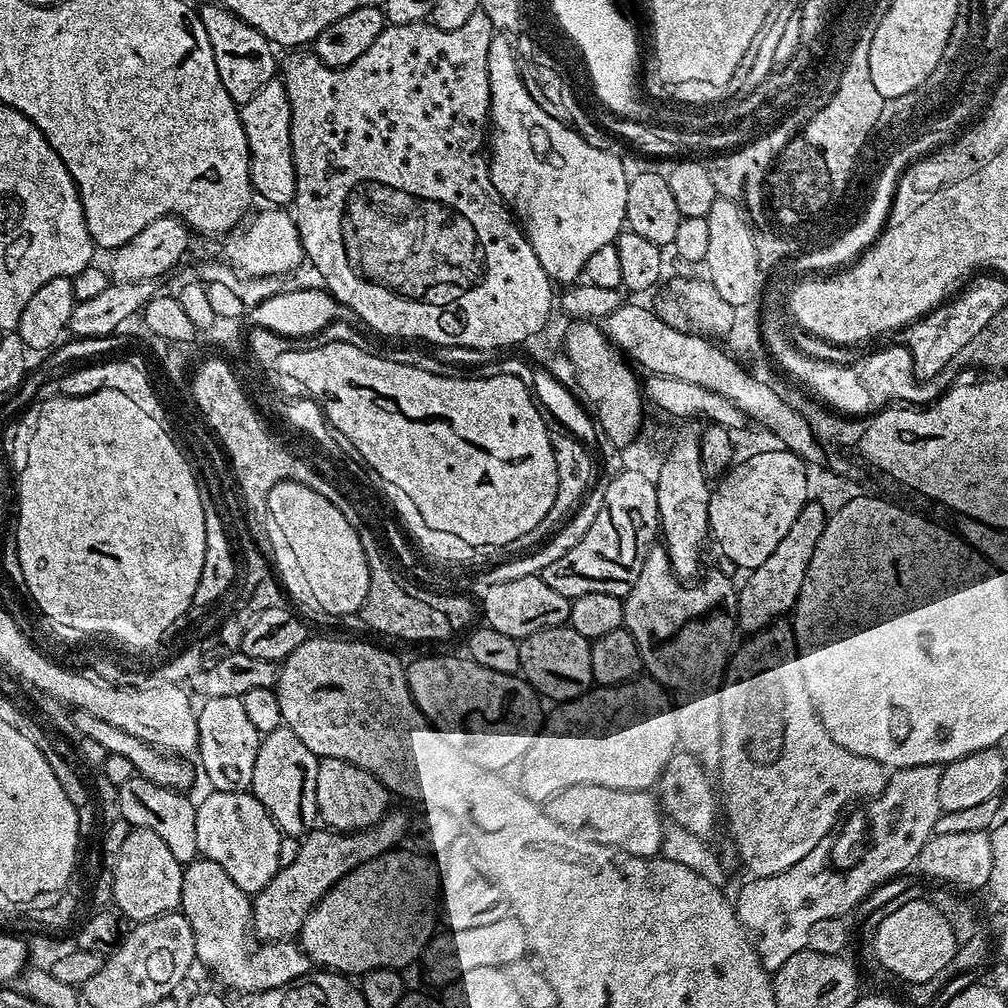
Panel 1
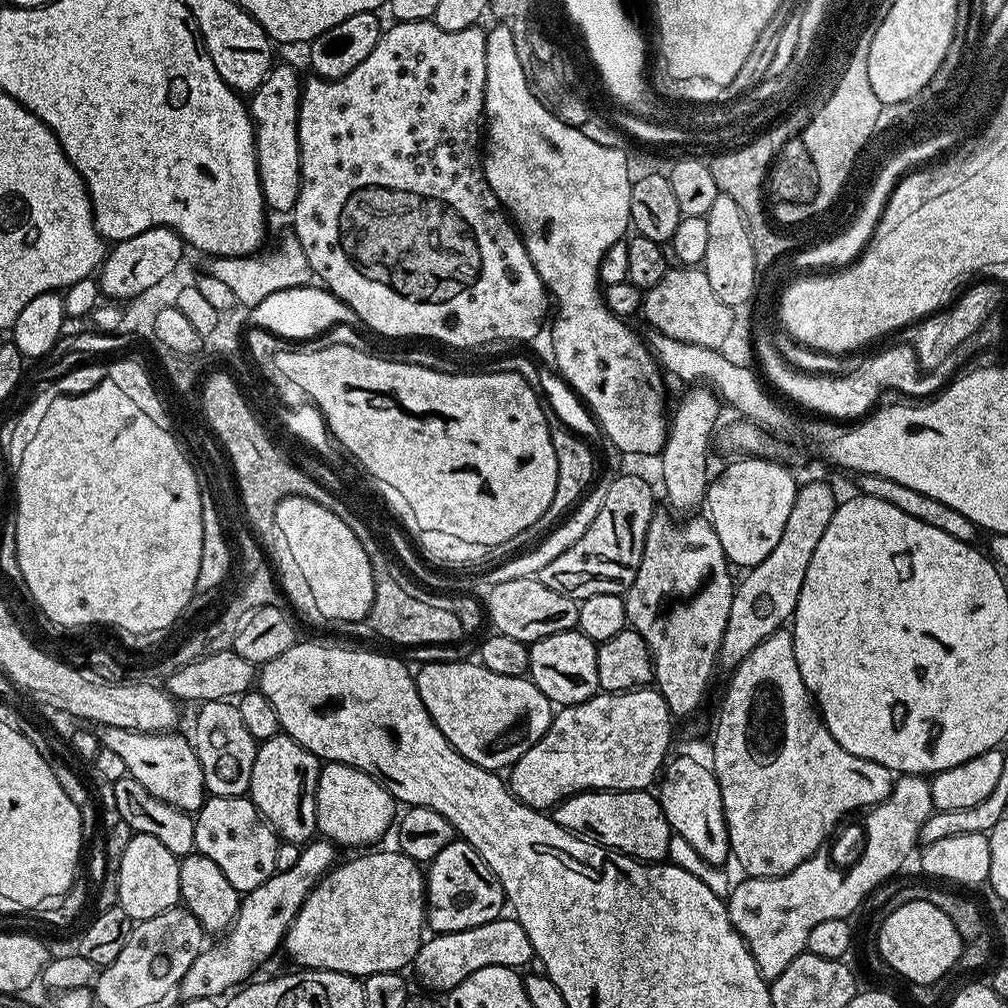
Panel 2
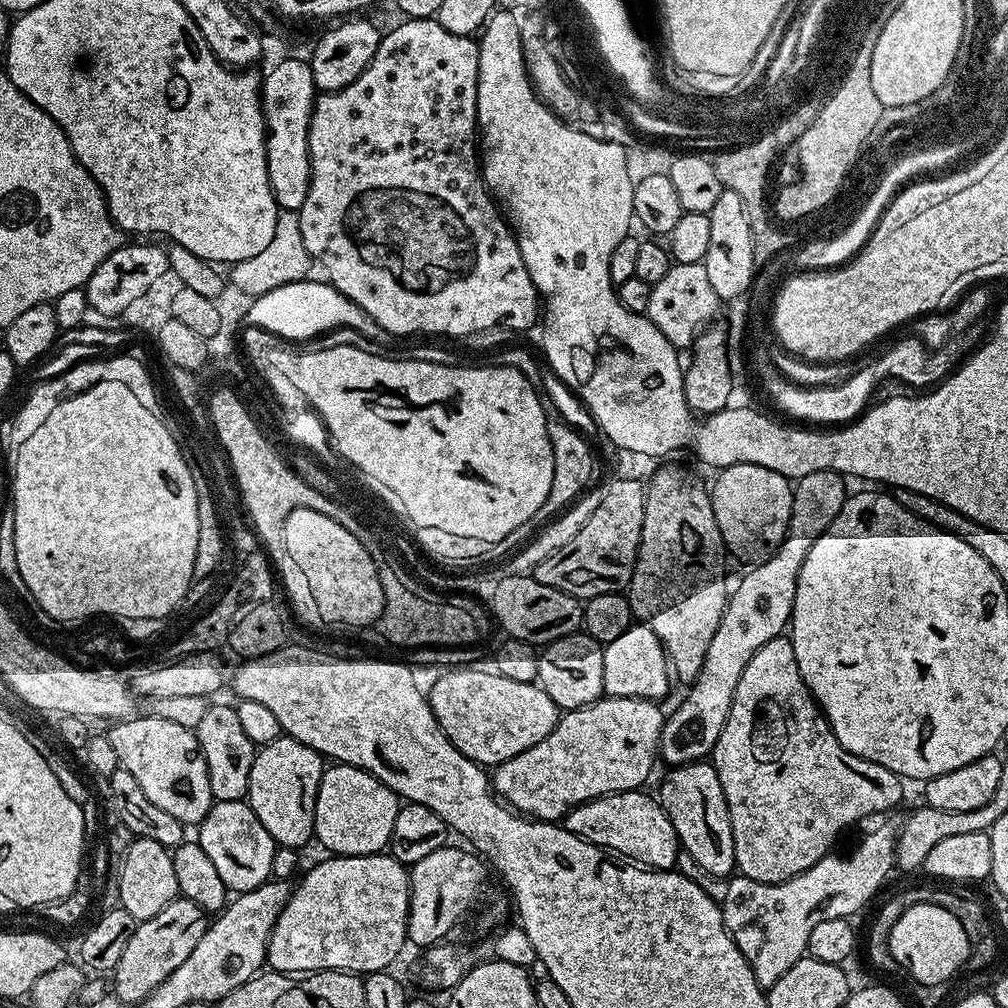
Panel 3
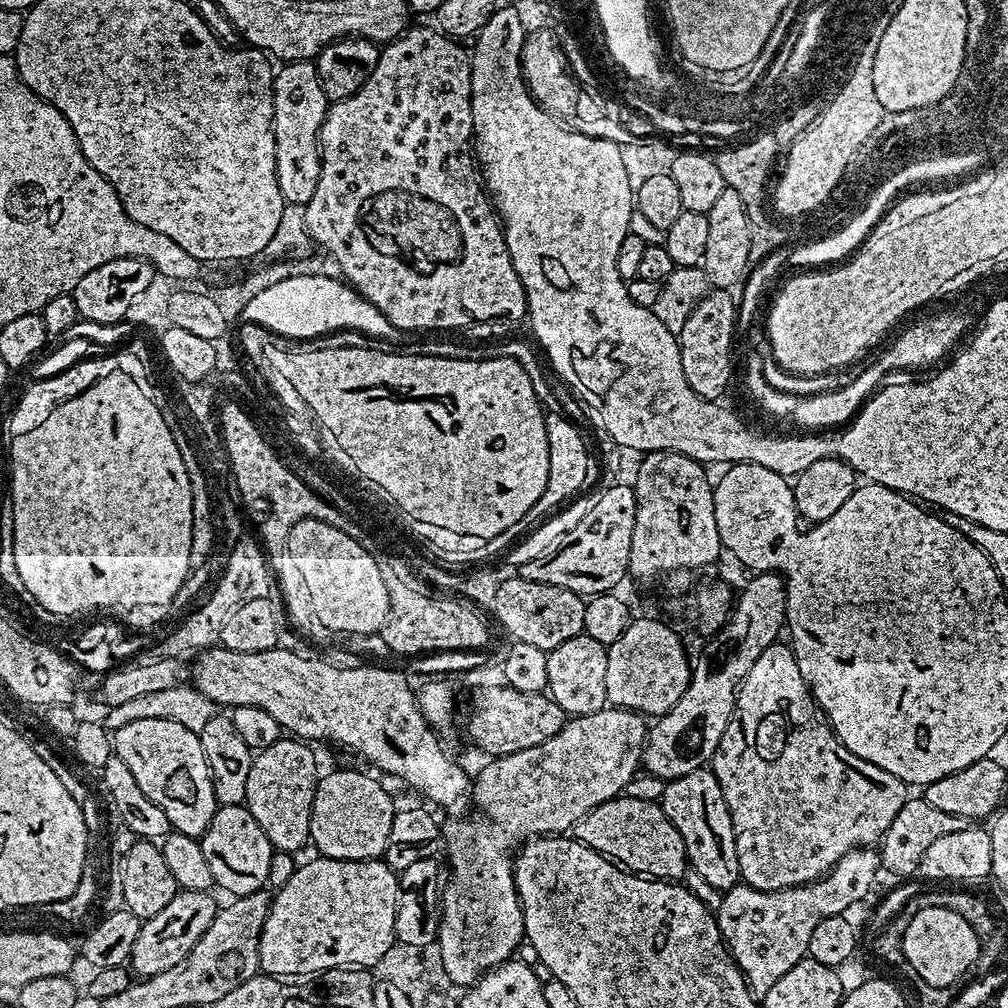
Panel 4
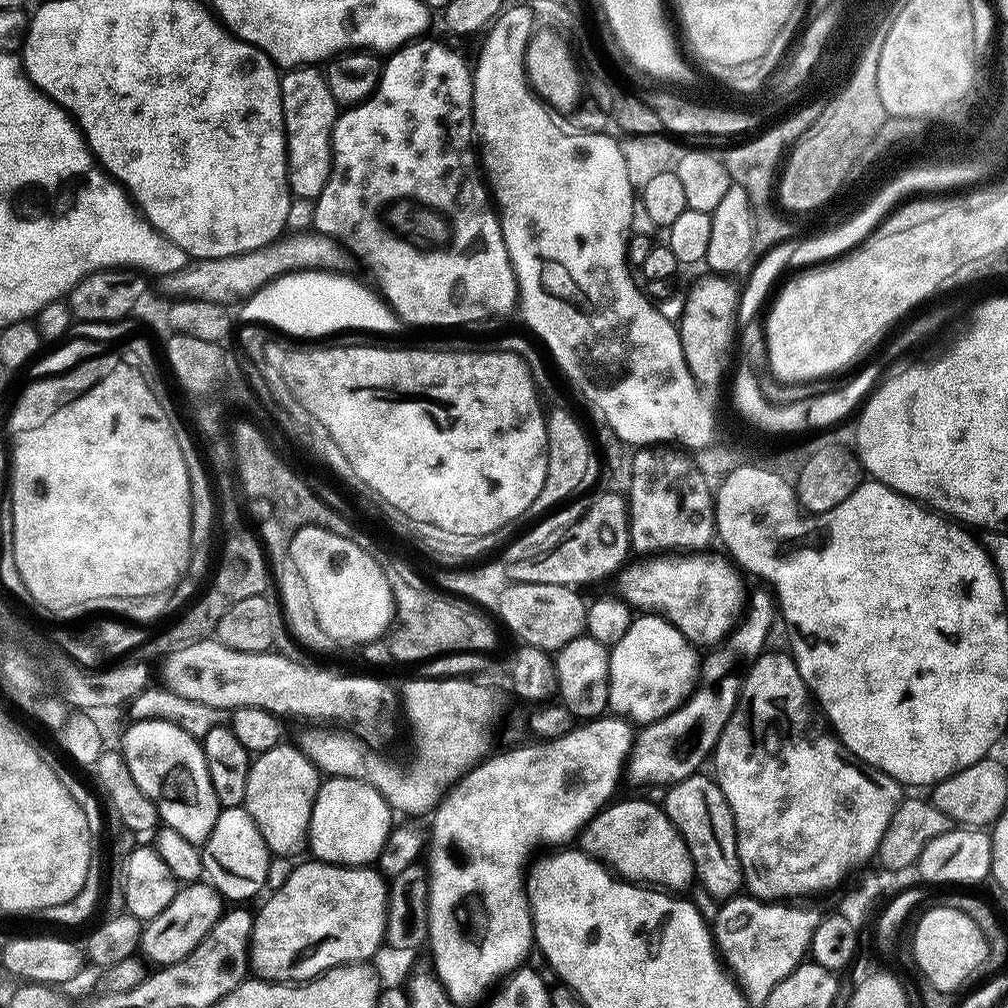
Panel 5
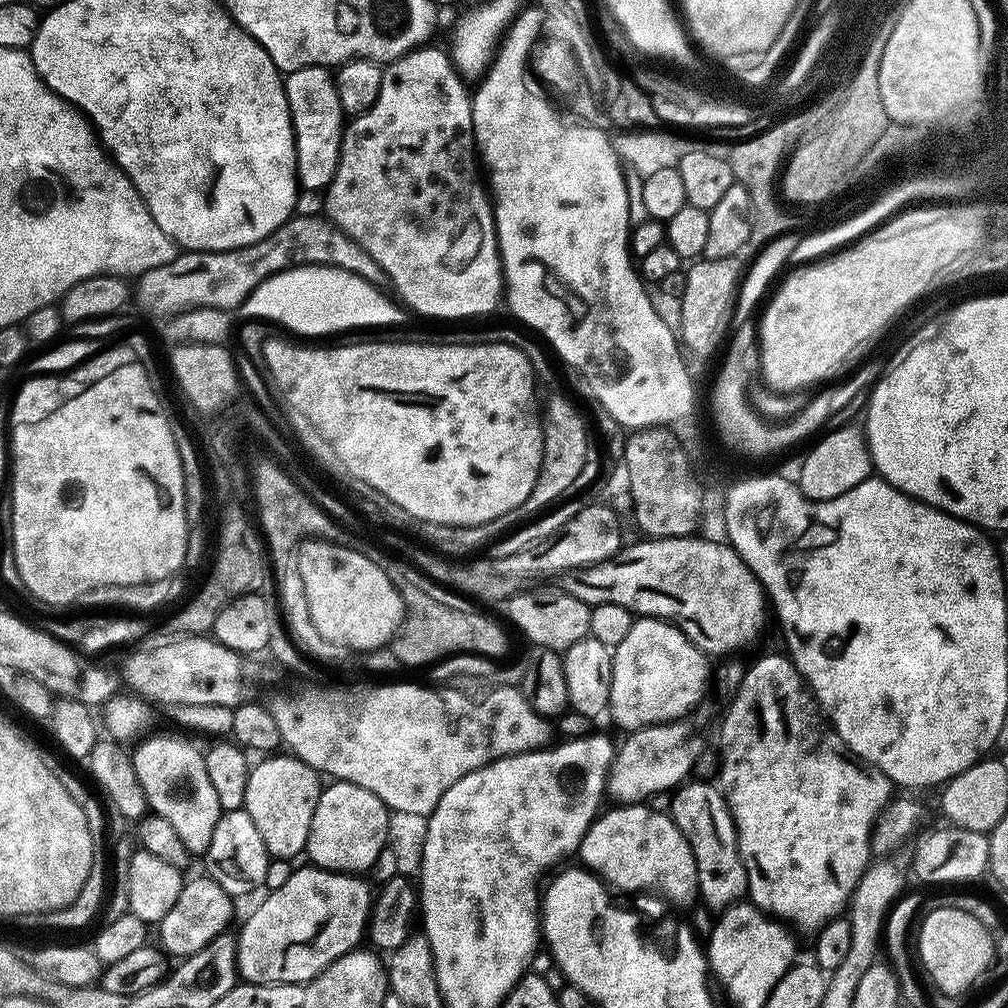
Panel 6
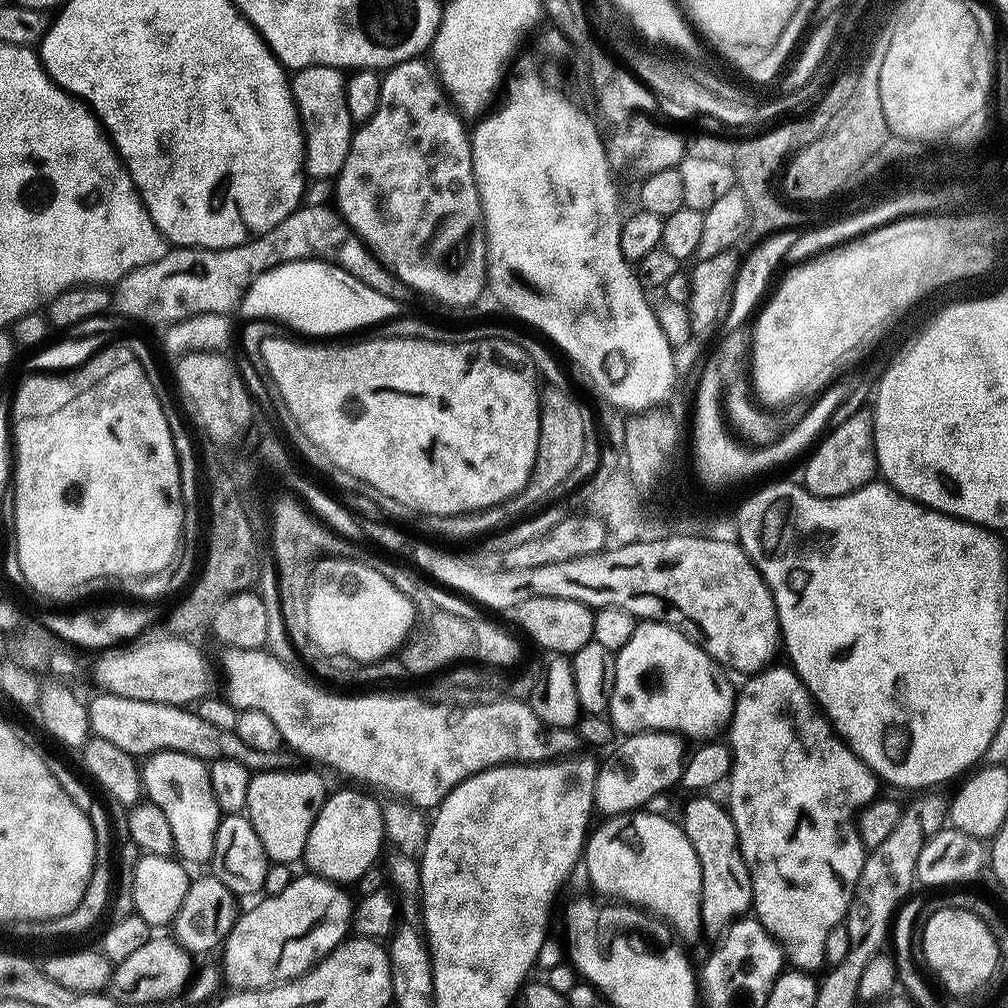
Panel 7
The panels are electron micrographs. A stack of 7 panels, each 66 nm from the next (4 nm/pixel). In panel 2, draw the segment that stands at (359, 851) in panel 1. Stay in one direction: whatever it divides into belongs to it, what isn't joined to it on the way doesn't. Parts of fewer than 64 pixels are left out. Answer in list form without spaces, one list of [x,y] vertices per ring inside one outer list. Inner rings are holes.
[[[313,839],[301,847],[298,862],[294,862],[290,870],[275,871],[270,879],[262,882],[262,886],[243,893],[240,909],[228,931],[217,939],[220,940],[217,944],[209,943],[204,951],[198,954],[198,958],[194,958],[194,966],[186,970],[178,989],[179,999],[216,1000],[223,997],[239,989],[251,977],[248,975],[255,968],[262,967],[276,951],[279,953],[284,943],[284,935],[290,930],[298,910],[302,910],[302,902],[306,902],[316,883],[336,867],[336,852],[337,845],[331,840]]]

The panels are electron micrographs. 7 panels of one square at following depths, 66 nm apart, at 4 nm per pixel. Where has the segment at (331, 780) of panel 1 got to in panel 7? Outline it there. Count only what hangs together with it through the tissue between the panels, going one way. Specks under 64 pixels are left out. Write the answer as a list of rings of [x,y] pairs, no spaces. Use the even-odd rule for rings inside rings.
[[[333,791],[325,800],[314,826],[310,826],[310,838],[306,838],[306,850],[302,857],[307,871],[333,884],[348,886],[351,880],[364,876],[372,863],[380,856],[380,847],[386,844],[384,813],[381,805],[375,804],[360,792]]]

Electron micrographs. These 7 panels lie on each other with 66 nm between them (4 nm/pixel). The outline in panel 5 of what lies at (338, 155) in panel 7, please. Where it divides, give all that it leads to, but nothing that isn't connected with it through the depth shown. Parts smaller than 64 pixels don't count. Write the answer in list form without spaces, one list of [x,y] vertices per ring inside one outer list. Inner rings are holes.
[[[316,66],[285,71],[280,77],[280,93],[284,135],[288,138],[288,186],[293,197],[315,200],[330,178],[332,127],[336,125],[338,105],[334,94],[330,94],[327,75]]]

